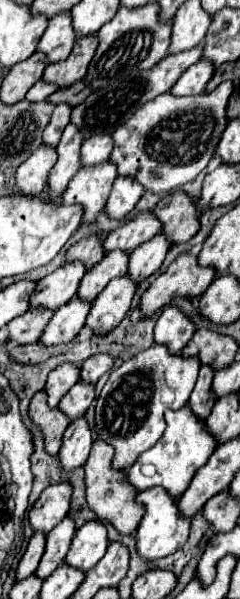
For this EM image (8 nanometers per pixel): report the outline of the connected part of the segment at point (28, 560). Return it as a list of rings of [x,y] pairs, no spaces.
[[[36,532],[36,534],[30,538],[30,544],[28,544],[28,548],[26,548],[20,564],[18,564],[18,570],[16,570],[18,580],[28,578],[30,574],[36,572],[38,562],[40,562],[40,558],[42,558],[42,554],[44,554],[44,546],[46,546],[46,534],[44,534],[44,532]]]

